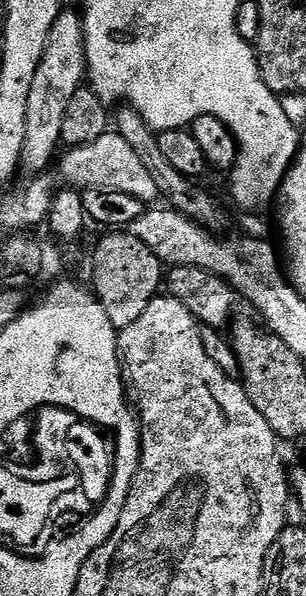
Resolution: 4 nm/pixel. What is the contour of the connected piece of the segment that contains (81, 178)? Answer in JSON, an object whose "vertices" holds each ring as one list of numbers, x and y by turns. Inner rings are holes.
{"vertices":[[116,131,105,132,91,145,70,148,61,163,61,173,68,186,75,189,98,187,101,190,130,193,146,203,158,200,158,186,135,149]]}

